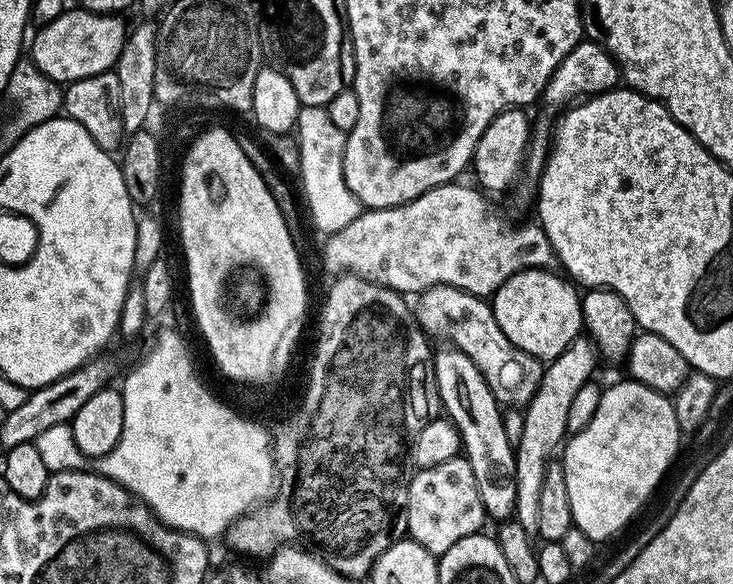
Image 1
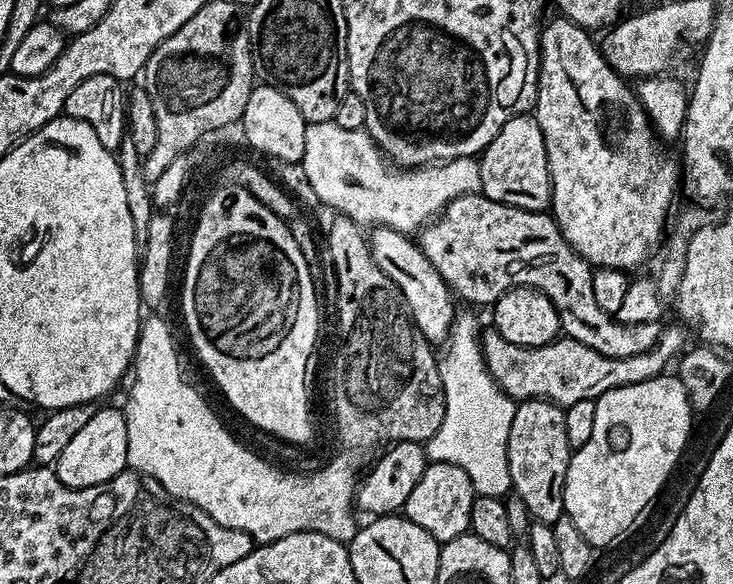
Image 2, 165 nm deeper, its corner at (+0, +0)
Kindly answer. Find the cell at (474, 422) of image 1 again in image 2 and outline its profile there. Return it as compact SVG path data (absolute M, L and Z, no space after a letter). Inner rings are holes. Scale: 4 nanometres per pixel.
M373 227L367 241L374 262L378 262L378 270L382 270L382 274L386 274L386 278L390 278L390 282L394 282L398 290L402 290L416 329L427 338L429 344L443 345L452 333L452 324L457 318L458 310L455 310L452 302L454 293L442 274L434 270L434 262L426 258L419 243L411 235L402 233L397 228Z

